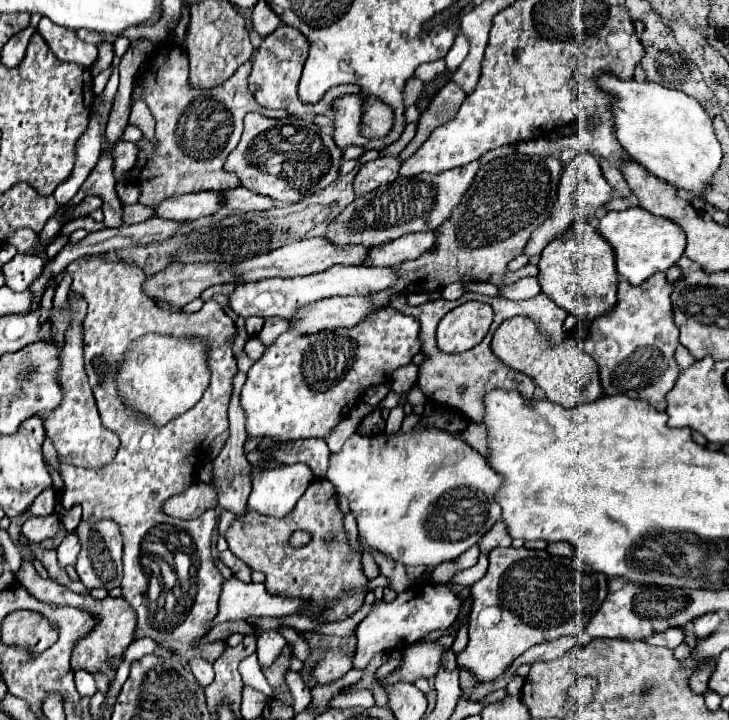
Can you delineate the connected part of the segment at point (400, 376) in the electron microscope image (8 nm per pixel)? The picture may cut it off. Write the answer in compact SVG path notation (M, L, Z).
M406 364L406 366L402 366L394 372L392 390L398 392L398 394L404 394L404 392L408 392L410 388L416 386L416 378L418 378L418 366L416 364Z

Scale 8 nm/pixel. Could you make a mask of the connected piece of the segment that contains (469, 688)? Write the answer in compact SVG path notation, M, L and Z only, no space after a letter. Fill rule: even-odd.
M460 668L460 686L462 692L465 696L469 696L473 691L474 687L479 683L476 678L474 678L471 672L468 672L465 668Z

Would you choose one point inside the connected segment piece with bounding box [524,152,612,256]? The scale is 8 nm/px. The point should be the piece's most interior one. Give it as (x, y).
(582, 190)

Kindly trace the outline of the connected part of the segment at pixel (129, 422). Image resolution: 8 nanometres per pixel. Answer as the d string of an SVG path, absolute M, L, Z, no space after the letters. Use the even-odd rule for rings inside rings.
M96 254L96 256L90 256L90 258L84 258L84 260L76 260L76 262L72 262L68 268L66 268L66 272L70 272L72 274L72 288L76 290L76 292L80 292L82 296L84 296L84 300L88 302L88 314L86 314L86 322L84 322L84 362L86 362L86 374L88 374L88 378L90 378L90 386L92 386L92 392L94 392L94 398L96 398L96 404L98 404L98 414L100 414L100 420L102 420L102 424L108 428L108 430L112 430L112 432L116 432L118 436L120 436L120 448L118 448L118 452L116 452L116 456L114 456L114 460L108 464L108 466L104 466L104 468L100 468L100 470L88 470L88 468L78 468L78 466L70 466L70 464L64 464L64 462L60 462L60 468L62 468L62 480L64 480L64 484L66 484L66 494L64 494L64 500L62 500L62 504L68 508L68 504L66 502L80 502L80 506L82 506L82 510L84 510L84 516L82 516L82 520L86 520L86 522L100 522L100 520L114 520L116 524L118 524L118 528L120 528L120 534L122 534L122 544L124 544L124 554L122 554L122 562L124 562L124 576L122 576L122 584L120 584L120 588L122 588L122 598L134 608L134 612L136 612L136 618L138 618L138 624L136 624L136 630L134 630L134 640L138 640L138 638L144 638L144 636L148 636L148 638L152 638L152 640L156 640L158 642L158 646L160 648L164 648L164 650L168 650L170 654L176 654L176 656L182 656L186 662L190 662L190 660L194 660L194 658L202 658L202 660L208 660L208 662L216 662L222 654L224 654L224 650L226 650L226 642L204 642L204 644L200 644L200 640L210 632L210 622L216 618L216 614L218 614L218 590L222 588L222 574L218 572L218 568L214 566L214 562L212 562L212 554L210 554L210 536L212 536L212 530L214 530L214 526L216 526L216 514L214 514L214 510L208 510L208 512L204 512L202 514L202 518L194 518L194 520L178 520L178 518L170 518L170 516L166 516L166 514L162 514L162 502L166 500L166 498L170 498L170 496L174 496L174 494L178 494L180 490L184 490L184 488L188 488L190 486L190 478L196 474L196 468L208 458L208 450L210 450L210 442L218 436L218 434L222 434L224 430L228 430L228 404L230 404L230 396L232 396L232 378L236 376L236 372L238 372L238 368L236 368L236 360L234 360L234 354L232 354L232 344L234 344L234 336L236 336L236 326L234 326L234 318L232 316L228 316L220 306L218 306L218 302L216 300L208 300L198 312L192 312L192 314L188 314L188 312L182 312L182 310L166 310L166 308L160 308L154 300L150 300L150 298L146 298L146 294L142 294L142 282L146 280L146 274L140 270L140 268L136 268L136 266L128 266L128 264L124 264L124 262L112 262L112 260L106 260L102 254ZM148 332L158 332L158 334L170 334L170 336L188 336L188 334L198 334L198 338L206 338L208 342L210 342L210 370L212 370L212 378L210 378L210 386L208 386L208 390L206 390L206 396L194 406L194 408L190 408L188 412L184 412L182 416L178 416L178 418L174 418L174 422L168 422L166 426L162 426L162 428L154 428L154 424L150 424L146 418L140 418L140 416L136 416L132 410L126 410L126 406L122 406L122 402L118 402L118 394L116 394L116 390L114 390L114 374L116 374L116 370L118 370L118 366L120 366L120 360L124 358L124 352L126 352L126 348L128 348L128 342L130 340L134 340L134 338L140 338L140 336L144 336L144 334L148 334ZM158 542L162 542L162 544L166 544L168 546L168 550L174 554L174 552L184 552L188 558L190 558L190 580L188 580L188 584L180 584L178 586L178 590L176 590L176 574L174 574L174 582L172 584L166 584L166 578L164 578L164 574L162 574L162 568L160 568L160 572L150 572L150 564L148 564L148 560L152 558L152 560L160 560L158 558L158 554L152 554L152 552L148 552L148 544L158 544ZM150 574L152 576L158 576L158 582L160 582L160 594L158 594L158 598L156 600L150 600L148 598L148 590L150 590Z

